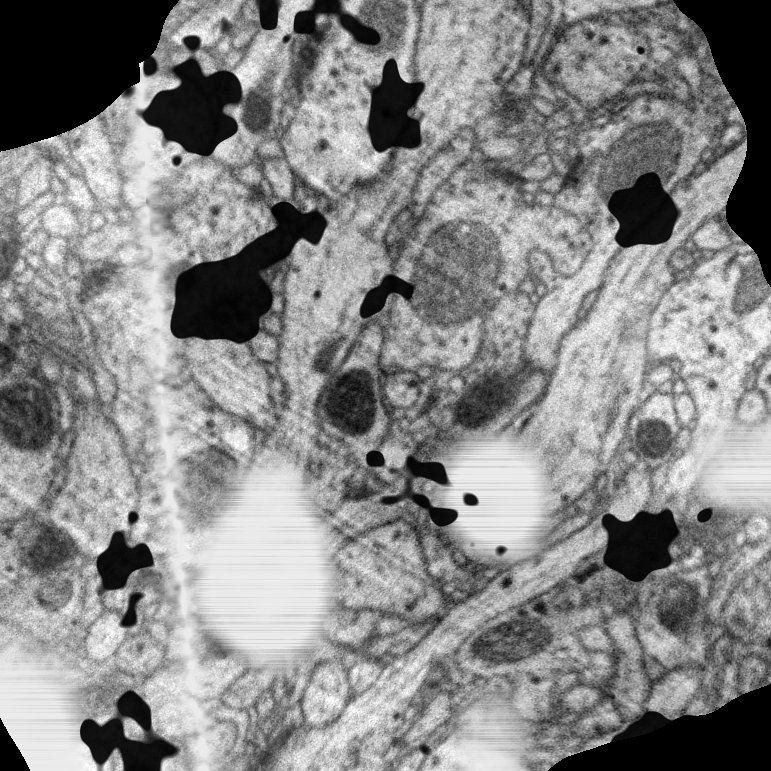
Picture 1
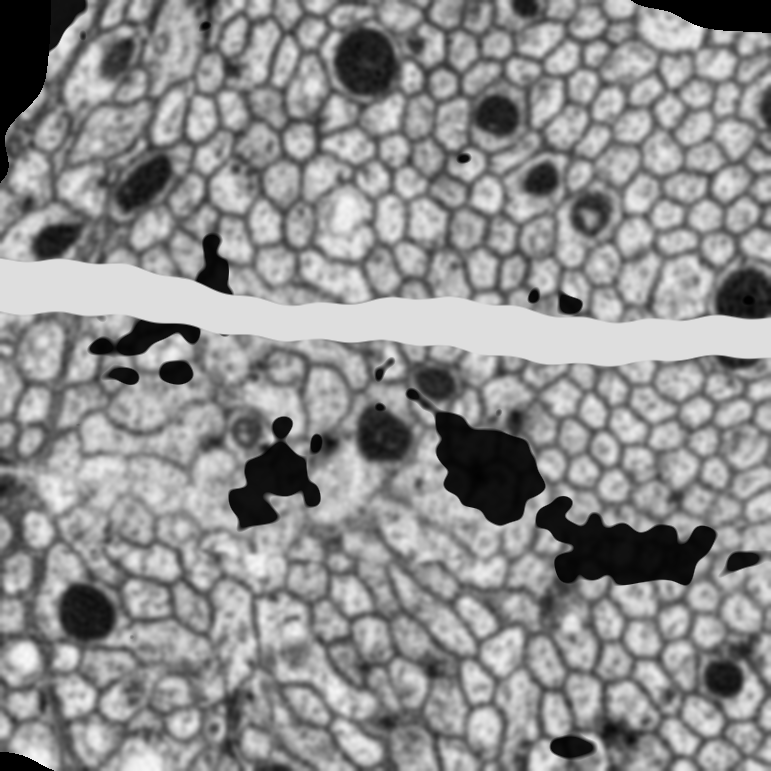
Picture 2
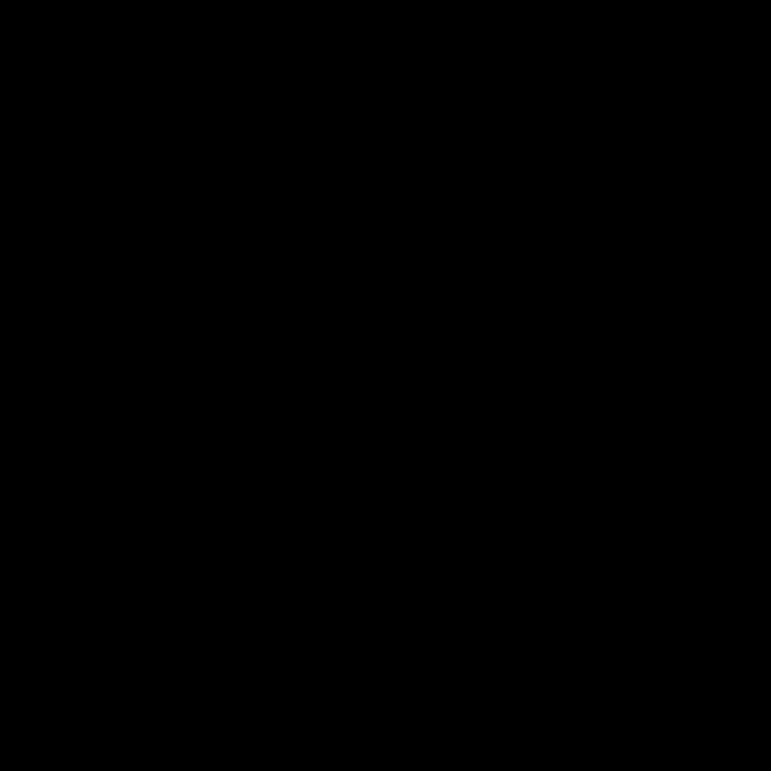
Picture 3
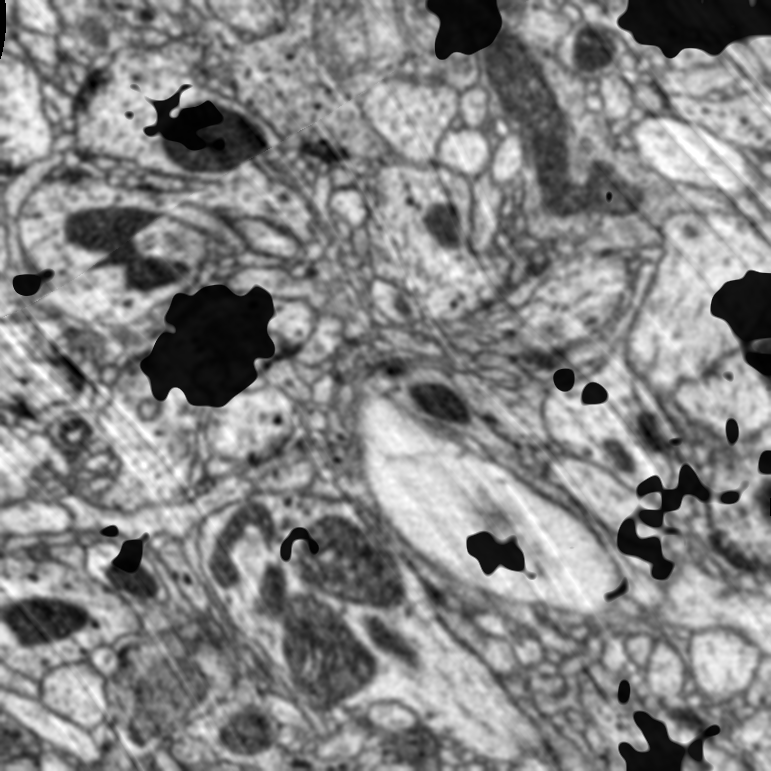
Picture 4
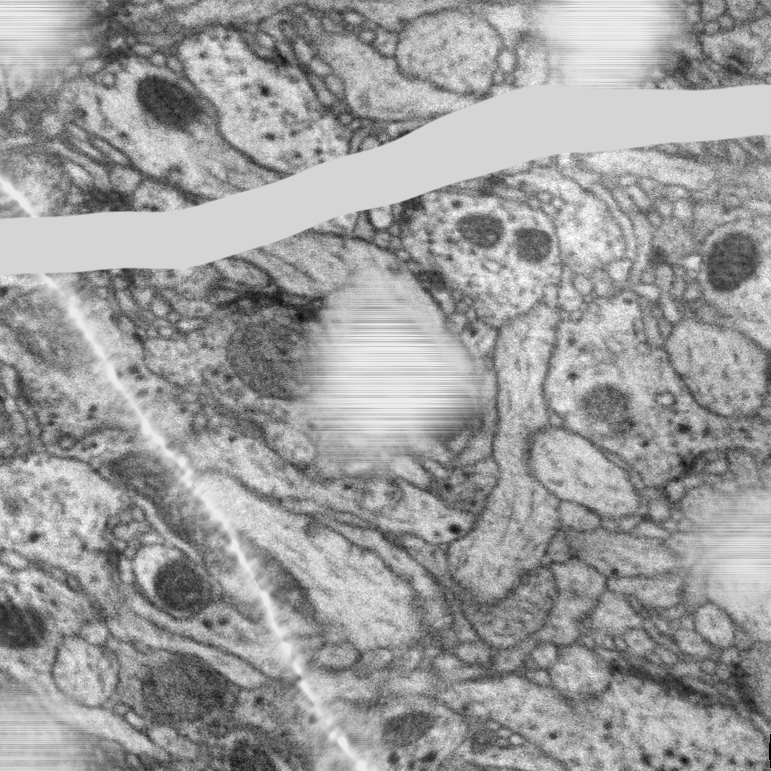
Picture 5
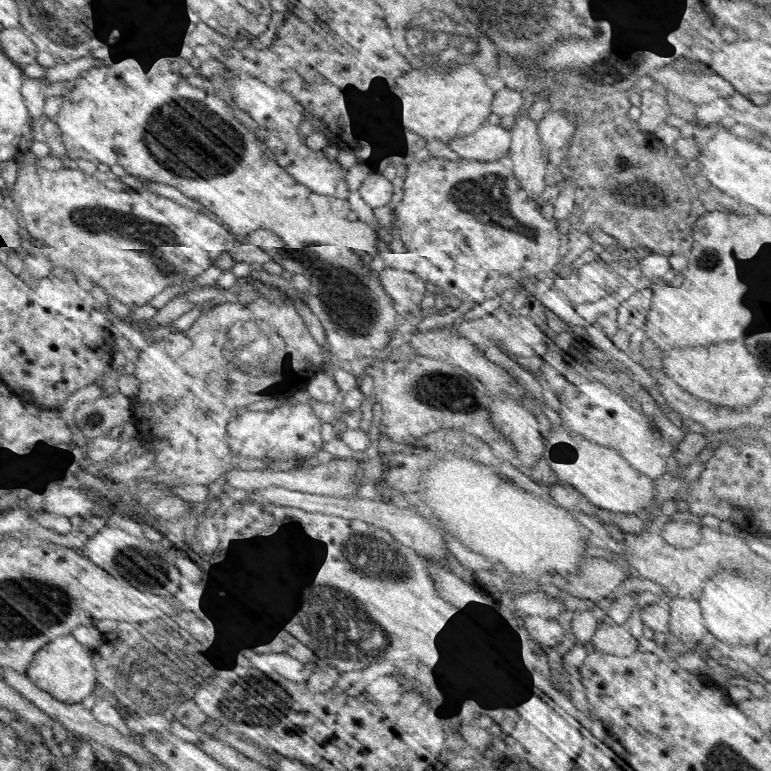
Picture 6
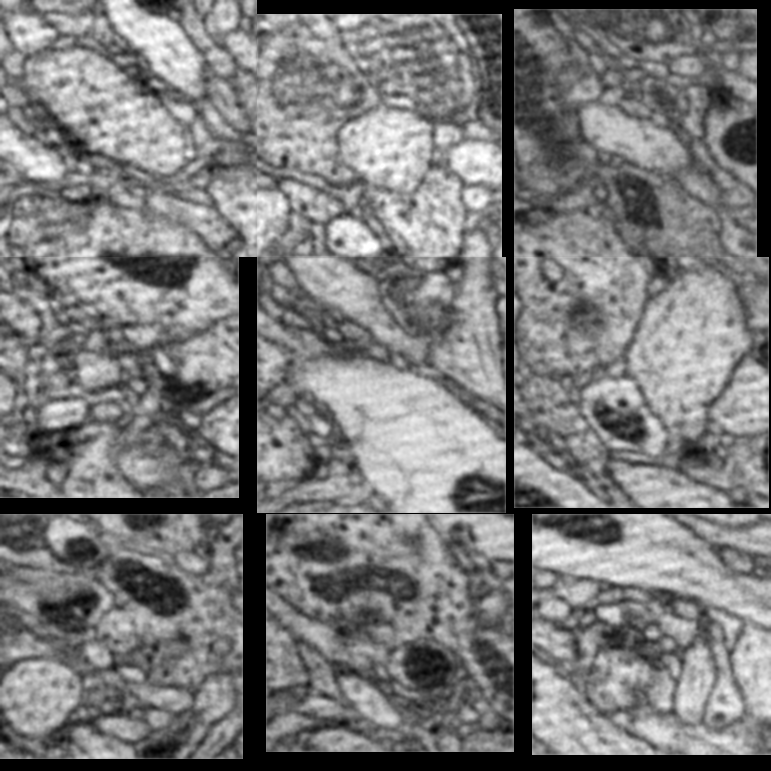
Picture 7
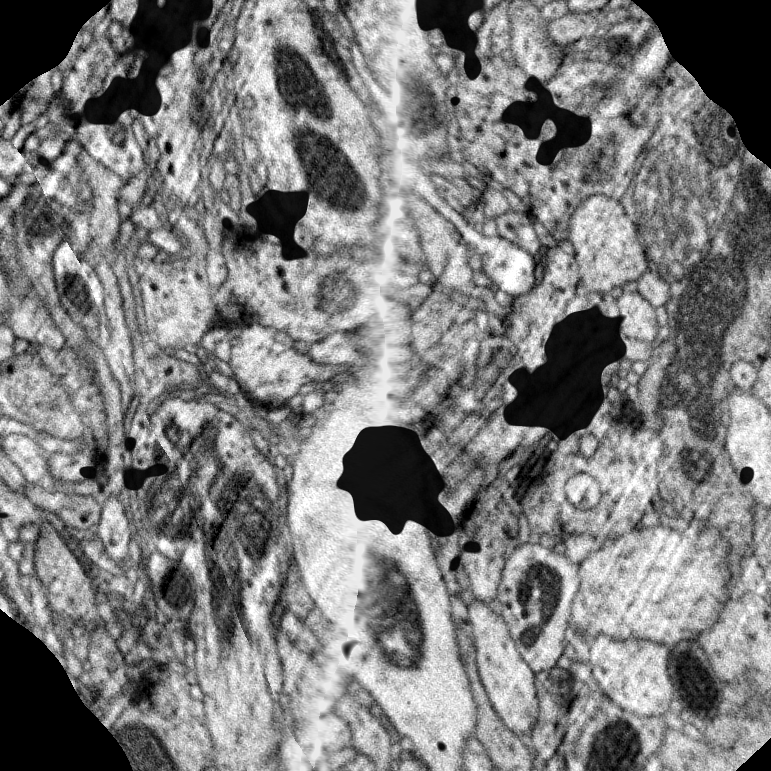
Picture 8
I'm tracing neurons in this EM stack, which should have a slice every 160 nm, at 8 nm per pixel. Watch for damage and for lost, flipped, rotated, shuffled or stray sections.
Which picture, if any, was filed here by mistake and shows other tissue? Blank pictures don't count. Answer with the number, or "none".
2

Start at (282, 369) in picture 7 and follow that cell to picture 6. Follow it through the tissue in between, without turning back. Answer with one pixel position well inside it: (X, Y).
(238, 353)

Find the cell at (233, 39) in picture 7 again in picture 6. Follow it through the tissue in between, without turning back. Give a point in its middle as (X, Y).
(243, 16)

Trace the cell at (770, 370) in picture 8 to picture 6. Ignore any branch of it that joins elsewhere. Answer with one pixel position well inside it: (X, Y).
(653, 111)

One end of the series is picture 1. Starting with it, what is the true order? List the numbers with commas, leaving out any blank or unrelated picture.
1, 5, 6, 4, 8, 7

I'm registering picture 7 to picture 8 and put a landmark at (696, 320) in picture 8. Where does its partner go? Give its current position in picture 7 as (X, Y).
(518, 108)

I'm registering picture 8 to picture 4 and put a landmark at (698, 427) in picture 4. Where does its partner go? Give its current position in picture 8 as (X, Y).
(600, 655)

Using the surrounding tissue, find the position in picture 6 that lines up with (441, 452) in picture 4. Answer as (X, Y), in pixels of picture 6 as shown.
(465, 456)

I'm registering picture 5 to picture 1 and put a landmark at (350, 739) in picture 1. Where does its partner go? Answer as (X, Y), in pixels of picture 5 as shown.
(577, 718)

